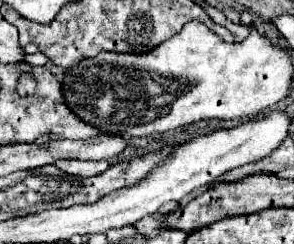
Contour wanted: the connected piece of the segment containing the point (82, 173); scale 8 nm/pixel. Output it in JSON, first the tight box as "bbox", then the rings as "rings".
{"bbox":[54,159,110,177],"rings":[[[64,159],[64,161],[56,161],[54,163],[60,171],[74,175],[74,177],[92,177],[92,175],[100,175],[104,173],[110,163],[108,161],[78,161],[78,159]]]}

